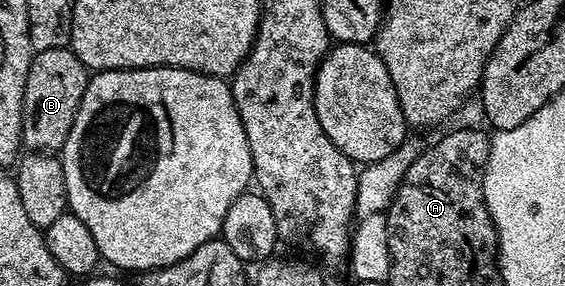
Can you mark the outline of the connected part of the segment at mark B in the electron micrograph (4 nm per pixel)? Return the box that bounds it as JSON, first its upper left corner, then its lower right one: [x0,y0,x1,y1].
[21,48,91,152]

